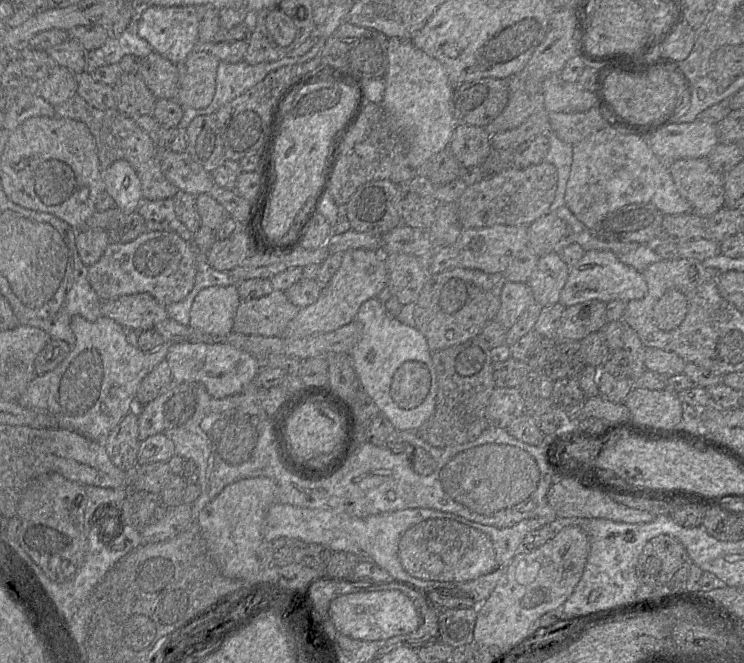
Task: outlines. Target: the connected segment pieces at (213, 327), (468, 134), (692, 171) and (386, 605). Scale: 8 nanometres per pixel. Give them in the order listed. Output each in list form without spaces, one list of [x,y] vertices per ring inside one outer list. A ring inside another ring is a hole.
[[[237,284],[206,287],[192,303],[188,325],[194,331],[226,337],[232,331],[239,302]]]
[[[456,124],[449,149],[460,166],[481,166],[492,149],[490,138],[483,127]]]
[[[707,157],[678,159],[669,166],[669,171],[694,214],[709,218],[724,207],[725,174],[715,171]]]
[[[389,585],[370,589],[372,592],[347,593],[333,599],[329,606],[329,619],[334,627],[343,635],[365,641],[387,640],[394,636],[409,634],[416,631],[420,625],[420,616],[412,600],[405,594],[410,590],[404,586]]]

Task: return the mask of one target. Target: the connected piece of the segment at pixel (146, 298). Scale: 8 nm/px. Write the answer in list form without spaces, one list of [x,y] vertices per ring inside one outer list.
[[[148,293],[125,295],[101,303],[101,315],[113,319],[122,327],[130,327],[142,331],[152,330],[168,318],[167,308]]]

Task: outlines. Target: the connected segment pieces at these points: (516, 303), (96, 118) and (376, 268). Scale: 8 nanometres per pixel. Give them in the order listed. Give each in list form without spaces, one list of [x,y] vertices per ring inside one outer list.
[[[506,281],[501,291],[501,304],[495,319],[508,330],[533,302],[533,293],[527,282]]]
[[[78,95],[53,107],[57,116],[78,120],[88,127],[96,142],[97,155],[102,172],[114,162],[123,160],[135,169],[141,182],[144,200],[157,201],[172,199],[178,192],[178,188],[166,179],[158,164],[159,148],[154,141],[153,135],[142,130],[135,123],[134,119],[124,116],[116,108],[98,110],[90,106]]]
[[[352,249],[352,250],[348,250],[343,254],[341,265],[338,268],[338,270],[336,271],[336,273],[332,276],[332,278],[329,280],[329,282],[327,284],[322,285],[321,293],[320,293],[318,299],[313,304],[311,304],[307,307],[299,308],[299,311],[298,311],[297,315],[288,323],[286,329],[284,330],[284,332],[282,334],[282,337],[273,337],[273,338],[283,338],[285,340],[297,340],[297,339],[300,339],[300,338],[304,338],[304,337],[307,337],[307,336],[314,335],[314,334],[325,334],[327,332],[332,332],[334,330],[337,330],[337,329],[353,322],[356,315],[357,315],[357,312],[358,312],[359,308],[361,307],[361,305],[365,301],[367,301],[371,298],[377,297],[377,295],[386,286],[388,287],[388,272],[387,272],[386,264],[385,264],[385,261],[384,261],[384,255],[379,250],[371,250],[371,249]]]

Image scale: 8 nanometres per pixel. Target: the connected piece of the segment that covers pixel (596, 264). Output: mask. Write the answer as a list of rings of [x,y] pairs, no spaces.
[[[590,250],[573,266],[570,267],[567,282],[561,292],[559,303],[565,307],[600,300],[605,303],[613,300],[629,302],[642,299],[648,290],[641,271],[623,263],[620,258],[609,250]]]

